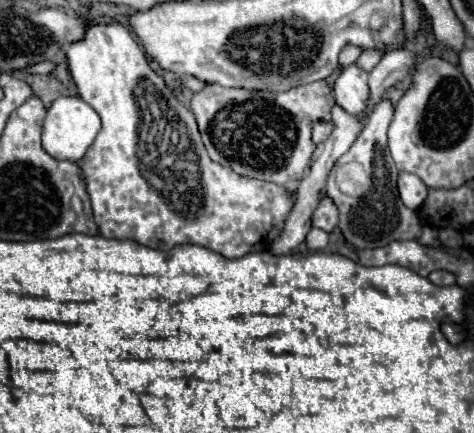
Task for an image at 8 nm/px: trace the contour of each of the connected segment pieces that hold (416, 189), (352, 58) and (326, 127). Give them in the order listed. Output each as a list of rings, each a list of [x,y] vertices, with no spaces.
[[[408,172],[400,174],[398,192],[400,192],[400,198],[402,198],[404,206],[408,206],[410,210],[418,210],[428,196],[426,184],[416,174],[408,174]]]
[[[346,46],[342,52],[340,52],[340,64],[342,66],[350,66],[350,64],[354,64],[356,62],[356,58],[360,56],[360,48],[356,48],[356,46]]]
[[[316,120],[312,124],[312,142],[316,146],[322,144],[322,142],[326,142],[330,138],[332,130],[334,130],[334,122],[332,120]]]

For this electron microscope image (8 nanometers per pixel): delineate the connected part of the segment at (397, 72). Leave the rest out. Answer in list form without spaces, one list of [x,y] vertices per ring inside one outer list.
[[[392,50],[382,56],[378,66],[370,72],[370,102],[366,114],[372,112],[376,106],[376,100],[382,100],[386,90],[400,82],[414,66],[414,54],[408,50]]]

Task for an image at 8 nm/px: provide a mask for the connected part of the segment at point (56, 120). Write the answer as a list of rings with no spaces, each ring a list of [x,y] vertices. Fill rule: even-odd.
[[[60,96],[48,108],[43,123],[42,146],[50,156],[58,160],[80,160],[92,146],[98,130],[100,130],[100,116],[90,104],[86,104],[80,96]]]

